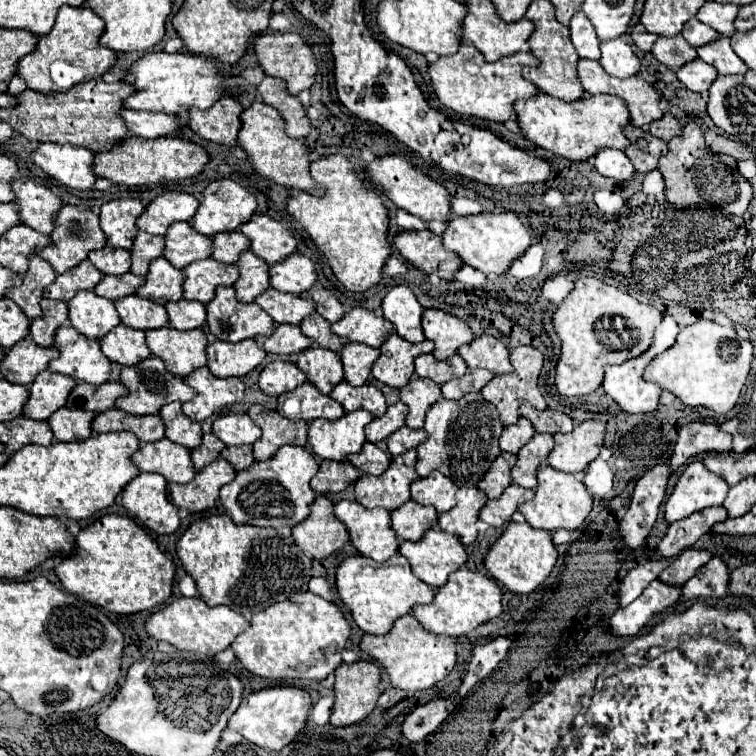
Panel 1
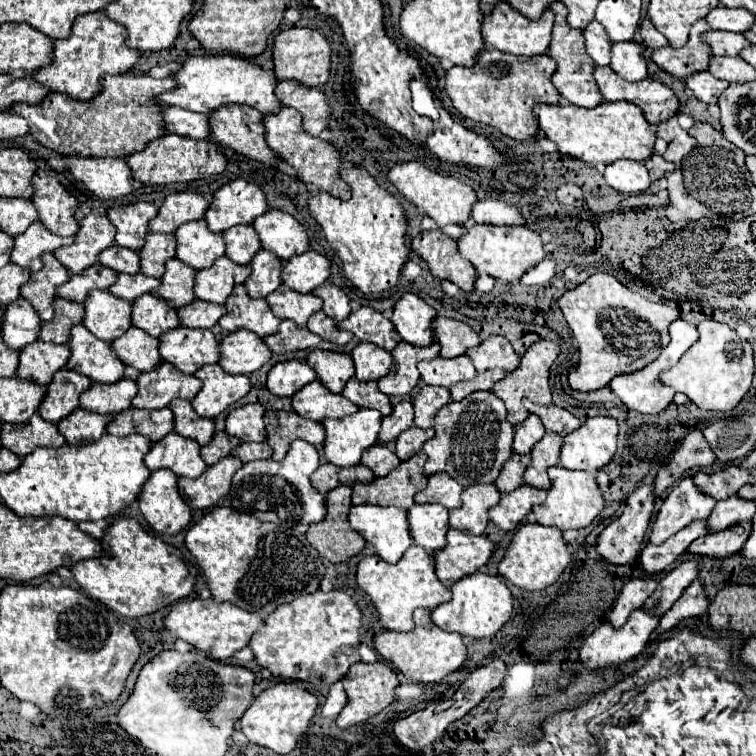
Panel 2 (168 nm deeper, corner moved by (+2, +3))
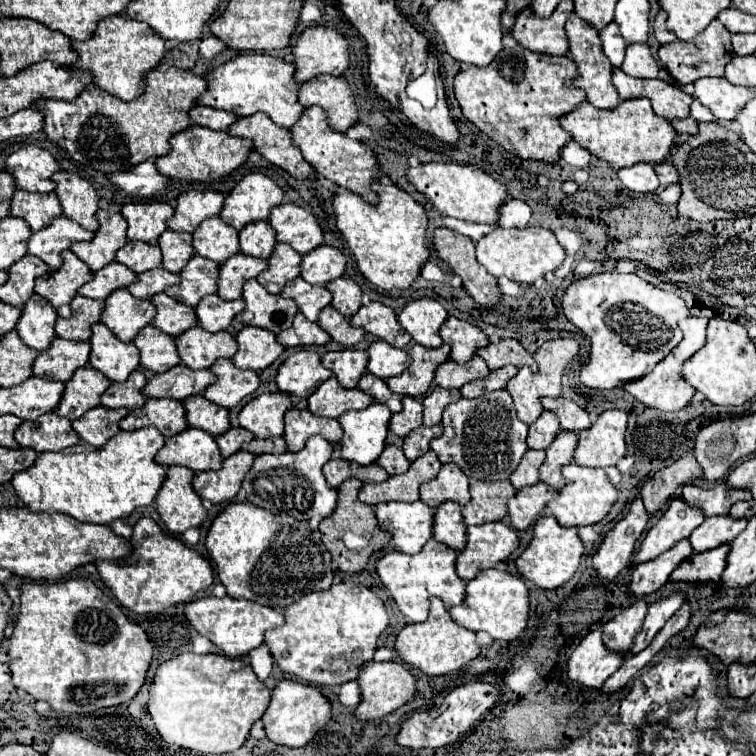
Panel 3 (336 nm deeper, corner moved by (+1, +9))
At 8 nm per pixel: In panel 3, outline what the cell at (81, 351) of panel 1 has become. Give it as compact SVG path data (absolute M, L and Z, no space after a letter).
M104 324L92 326L90 366L100 370L110 382L126 382L140 366L140 352L134 344L124 344Z

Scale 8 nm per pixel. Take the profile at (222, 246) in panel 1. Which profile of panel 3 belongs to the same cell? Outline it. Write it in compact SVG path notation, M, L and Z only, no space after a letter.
M268 222L248 224L240 232L240 248L248 256L256 256L256 258L268 260L276 244L278 244L278 240L276 240L274 228Z

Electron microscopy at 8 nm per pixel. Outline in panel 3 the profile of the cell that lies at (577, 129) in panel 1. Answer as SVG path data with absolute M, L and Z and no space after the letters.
M634 98L634 100L622 100L614 110L600 110L590 106L590 102L580 104L576 110L568 112L560 120L562 128L572 134L572 138L596 154L600 160L610 162L616 168L634 166L638 162L646 164L662 164L664 158L670 154L672 146L676 144L678 132L674 126L658 118L650 106L648 98Z

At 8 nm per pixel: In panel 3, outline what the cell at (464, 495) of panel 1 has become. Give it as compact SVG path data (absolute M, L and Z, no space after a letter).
M510 480L506 482L474 482L470 486L472 500L462 508L466 524L486 524L502 520L508 510L506 502L516 494Z

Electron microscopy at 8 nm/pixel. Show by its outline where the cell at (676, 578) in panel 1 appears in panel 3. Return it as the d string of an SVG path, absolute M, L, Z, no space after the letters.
M672 594L668 598L662 598L658 602L650 604L648 614L646 614L646 620L644 620L644 626L642 626L640 634L634 640L632 654L642 652L652 642L652 638L658 634L658 630L662 630L662 626L674 616L674 612L680 606L682 606L682 594Z

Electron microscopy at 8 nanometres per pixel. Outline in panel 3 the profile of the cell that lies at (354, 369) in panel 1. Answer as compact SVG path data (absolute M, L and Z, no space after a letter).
M376 340L370 348L368 348L370 360L368 360L368 372L378 376L378 378L392 378L398 376L406 370L406 366L410 366L410 354L408 350L400 350L390 346L384 340Z

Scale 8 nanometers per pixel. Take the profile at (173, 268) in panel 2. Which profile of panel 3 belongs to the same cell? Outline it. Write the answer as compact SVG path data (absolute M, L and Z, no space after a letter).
M192 256L186 268L180 272L182 282L166 290L176 300L196 306L204 296L218 292L218 264L202 256Z

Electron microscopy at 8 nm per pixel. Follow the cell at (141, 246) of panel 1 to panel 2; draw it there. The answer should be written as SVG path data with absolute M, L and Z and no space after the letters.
M149 232L145 236L145 244L139 250L141 256L141 272L153 278L159 278L165 272L165 260L175 256L175 236L173 234L157 234Z

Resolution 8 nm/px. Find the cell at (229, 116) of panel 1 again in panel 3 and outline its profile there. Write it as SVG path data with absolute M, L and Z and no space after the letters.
M258 112L254 116L240 118L234 122L234 126L230 126L228 134L252 140L256 152L298 180L316 176L314 168L304 160L298 146L294 146L290 130L276 126L268 114Z

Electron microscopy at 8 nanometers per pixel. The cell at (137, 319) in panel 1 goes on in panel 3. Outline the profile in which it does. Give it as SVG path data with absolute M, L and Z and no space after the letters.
M164 292L162 294L156 294L152 298L152 302L158 308L156 318L154 318L152 324L158 330L164 330L170 336L178 336L178 334L182 334L188 328L192 328L192 326L198 324L192 306L186 306L186 304L178 302L176 298L164 294Z

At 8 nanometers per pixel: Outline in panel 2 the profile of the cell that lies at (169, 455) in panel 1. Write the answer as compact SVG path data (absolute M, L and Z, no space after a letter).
M169 432L163 440L151 444L151 450L145 454L145 466L151 470L167 468L187 478L197 478L207 468L199 456L199 444L177 432Z

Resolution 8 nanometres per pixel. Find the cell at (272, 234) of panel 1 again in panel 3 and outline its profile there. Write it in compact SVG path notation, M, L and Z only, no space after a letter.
M296 204L272 208L268 222L274 226L278 242L290 244L300 254L308 254L310 250L324 244L324 234L314 214Z

